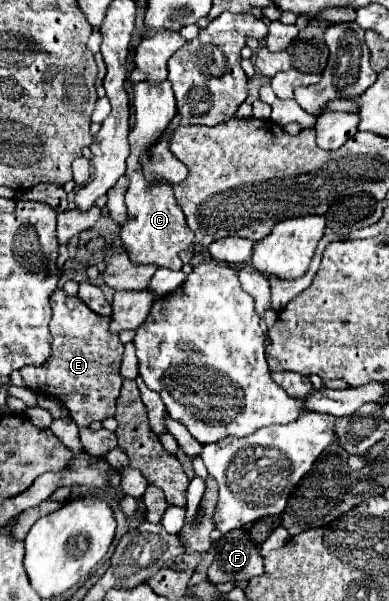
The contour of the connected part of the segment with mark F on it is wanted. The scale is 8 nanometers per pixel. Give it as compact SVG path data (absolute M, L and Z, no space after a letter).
M242 529L222 535L214 551L216 555L208 569L208 579L216 585L226 581L248 581L264 573L260 551Z

